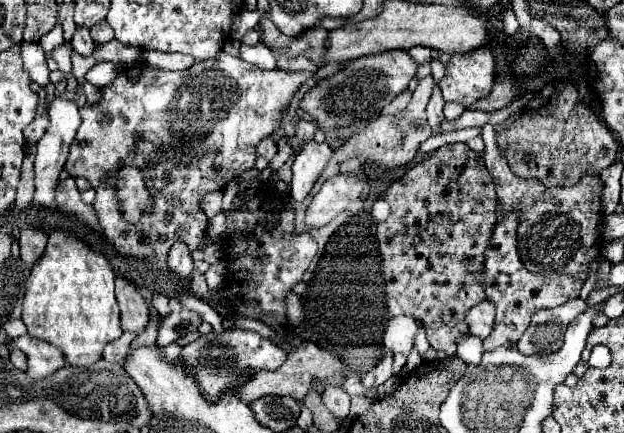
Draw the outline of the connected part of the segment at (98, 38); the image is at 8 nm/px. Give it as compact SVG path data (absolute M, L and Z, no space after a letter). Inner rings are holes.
M99 21L89 31L91 31L91 37L95 39L95 43L107 43L107 41L111 41L115 37L115 33L111 31L111 27L109 27L107 21Z

